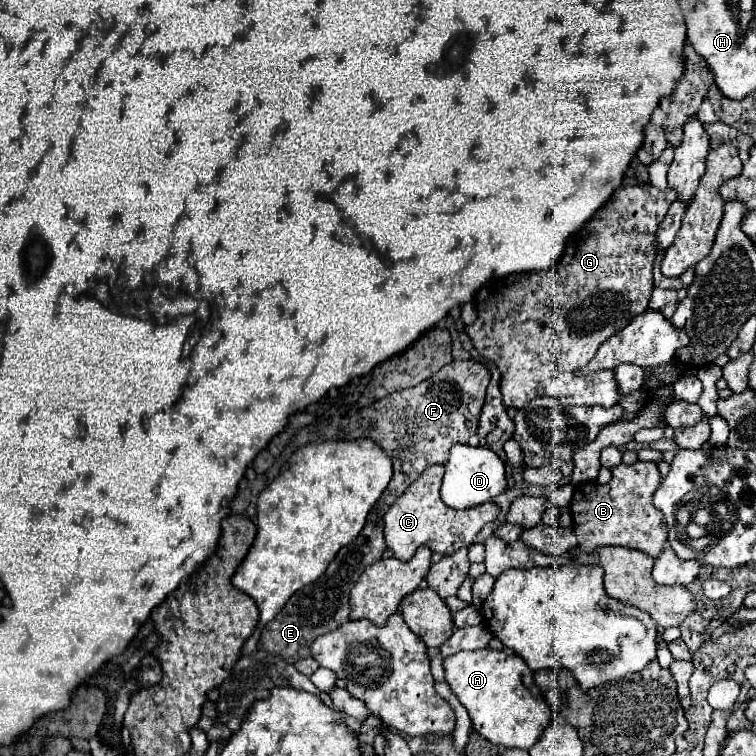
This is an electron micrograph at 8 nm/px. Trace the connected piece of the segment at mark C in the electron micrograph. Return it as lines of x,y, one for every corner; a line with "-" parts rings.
434,464
428,466
420,478
406,488
406,492
388,508
384,514
384,542
392,550
394,558
408,562
418,546
428,546
432,552
450,556
456,550
470,546
484,524
492,522
500,508
494,502
486,502
482,506
470,508
470,510
450,510
448,506
442,506
442,500
438,498
438,490
442,486
442,466

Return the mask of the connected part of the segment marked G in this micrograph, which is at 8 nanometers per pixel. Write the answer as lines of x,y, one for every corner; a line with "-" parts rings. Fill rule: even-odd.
624,186
624,188
618,188
610,200
578,230
574,232
566,246
564,246
564,252
562,256
554,262
552,268
548,270
540,270
540,272
520,272
520,274
510,274
510,276
504,276
504,278
496,278
492,282
486,282
474,296
474,304
476,304
476,310
478,310
478,318
474,320
474,324
466,326
466,334
470,336
474,348
478,350
478,354
486,360
492,360
498,370
500,370
500,392
502,392
502,402
510,408
522,408
526,402
534,400
534,398
540,398
540,396
554,396
558,398
562,404
582,404
582,406
588,406
588,404
598,404
598,406
614,406
618,400
620,400
620,394
616,392
616,386
614,386
614,372
612,370
602,370
602,372
590,372
590,374
582,374
580,370
594,358
596,354
596,348
600,346
600,342
608,340
614,332
620,332
624,326
628,326
628,322
632,318
636,318
638,314
642,314
646,308
648,308
648,300
650,300
650,294
652,294
652,264
654,264
654,234
662,222
662,218
666,216
666,210
670,208
670,204
676,200
676,194
672,190
664,190
660,192
658,188
654,186

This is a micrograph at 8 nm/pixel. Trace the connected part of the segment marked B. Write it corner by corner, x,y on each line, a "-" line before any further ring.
654,462
618,464
614,466
612,480
606,486
596,482
576,486
570,514
574,520
574,534
578,536
578,548
594,552
600,546
624,546
656,558
666,548
668,538
662,514
658,514
652,504
652,494
658,486
660,472

